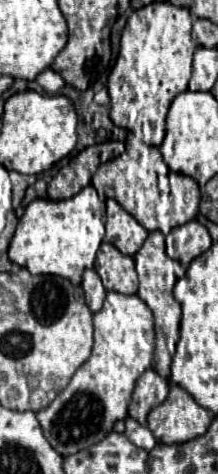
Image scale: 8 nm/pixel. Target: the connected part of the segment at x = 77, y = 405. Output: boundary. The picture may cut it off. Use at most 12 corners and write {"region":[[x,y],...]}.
{"region":[[107,292],[95,344],[37,414],[63,456],[127,416],[151,368],[153,314]]}

